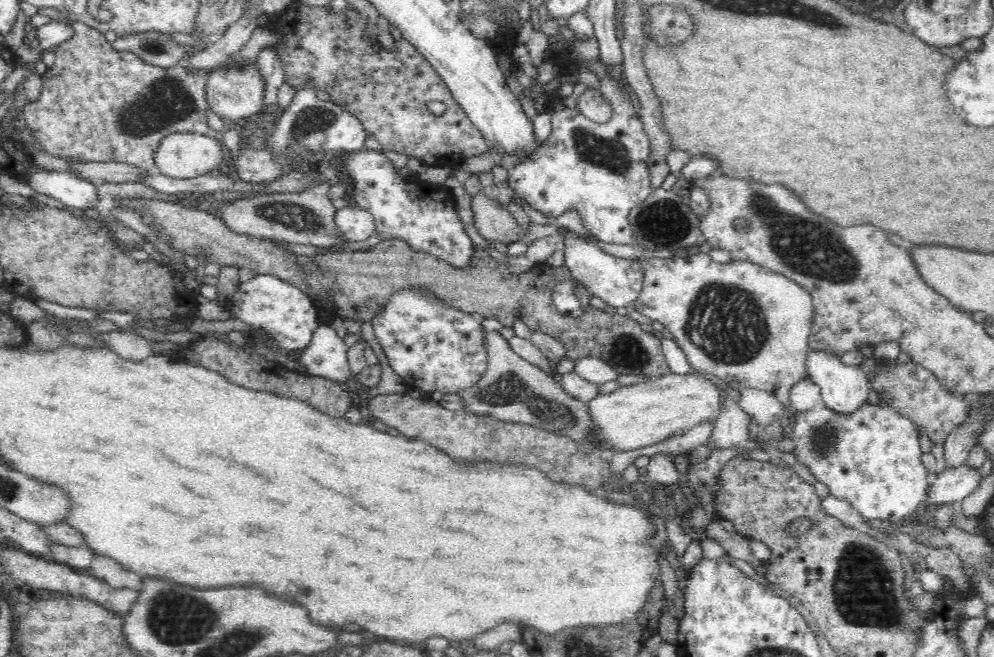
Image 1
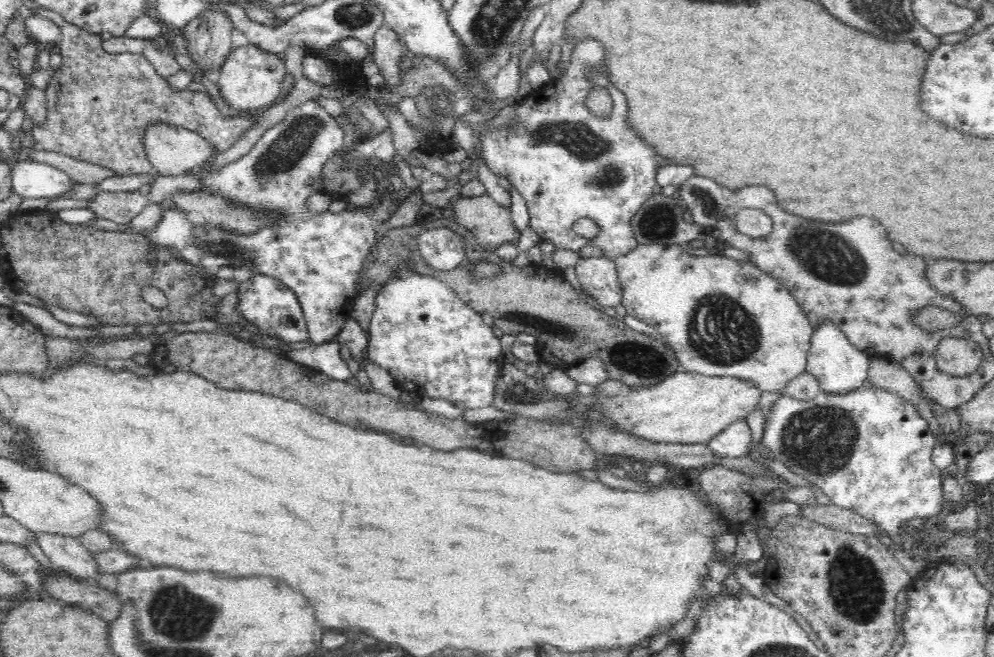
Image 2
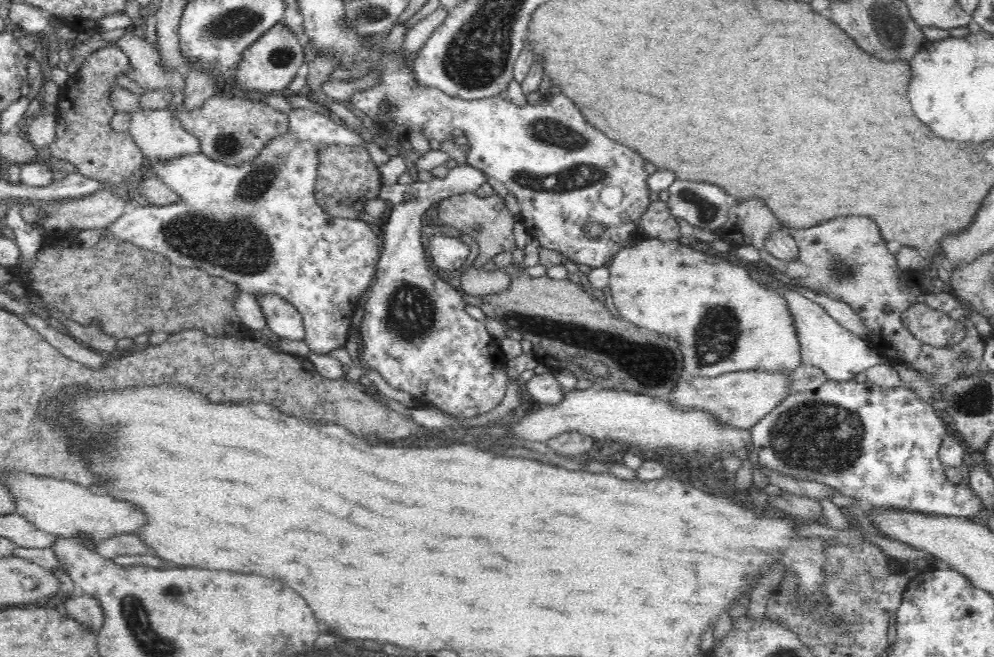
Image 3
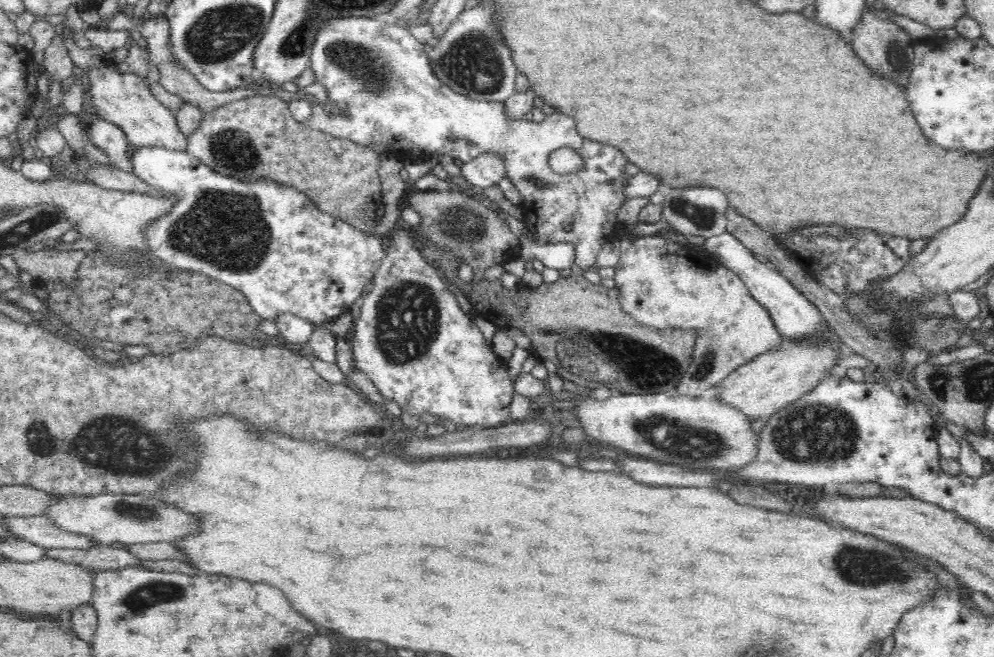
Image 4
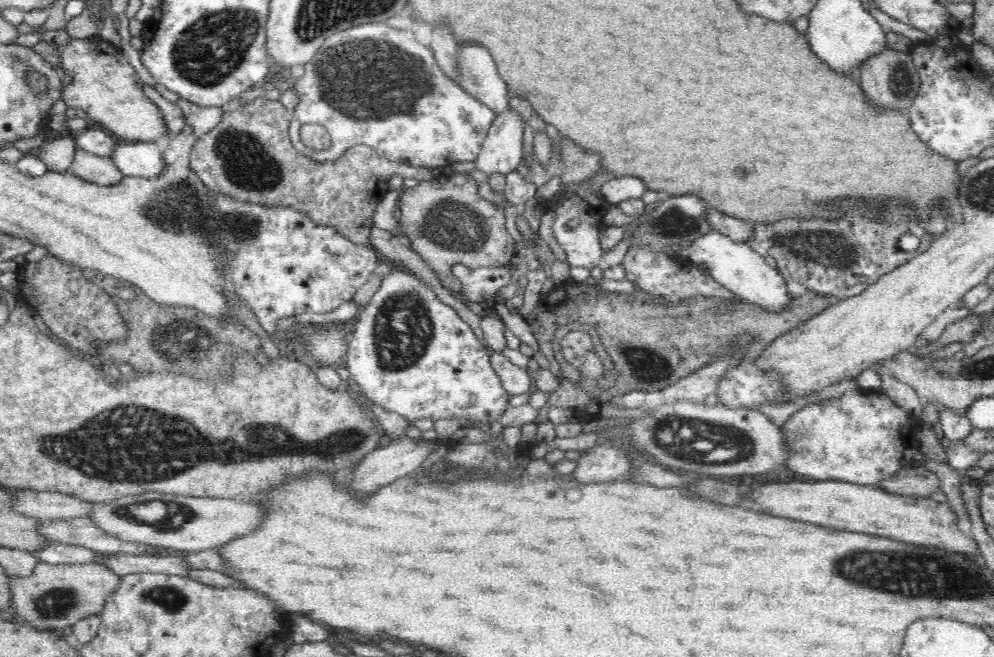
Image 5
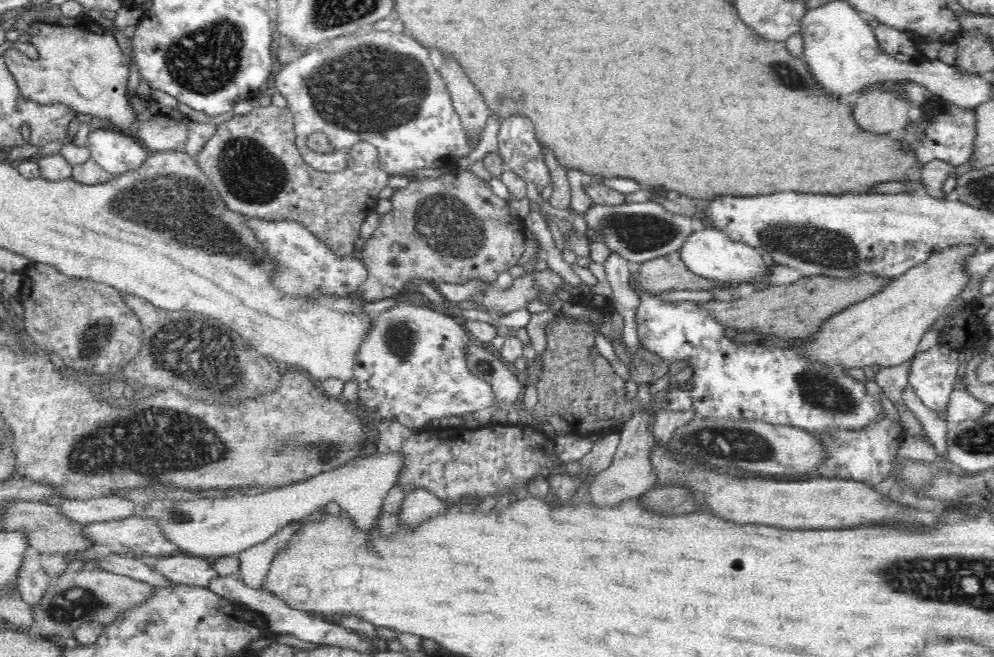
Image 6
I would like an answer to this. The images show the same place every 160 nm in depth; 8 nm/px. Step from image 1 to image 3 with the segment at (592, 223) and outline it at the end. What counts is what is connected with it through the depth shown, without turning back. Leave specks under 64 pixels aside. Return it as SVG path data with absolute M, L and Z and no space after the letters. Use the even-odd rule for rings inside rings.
M403 47L396 51L380 53L380 60L366 73L376 76L376 84L354 92L348 104L369 116L377 126L385 125L384 133L388 135L402 136L405 132L415 132L424 135L429 142L436 140L441 144L446 140L453 140L454 135L459 132L463 134L469 146L465 152L467 165L483 170L488 176L499 180L510 194L517 198L525 230L529 236L535 237L541 246L559 253L565 252L565 256L574 263L586 264L595 269L604 266L604 262L610 256L615 256L622 248L630 247L630 242L639 237L638 222L650 204L650 189L646 185L649 175L644 171L646 162L634 149L612 140L602 131L592 127L570 97L562 93L550 98L546 95L542 96L538 104L526 104L523 107L512 104L502 95L478 100L452 98L438 88L419 84L413 64L409 65L408 62L410 54L407 54ZM380 106L388 106L386 114L382 113ZM382 118L388 118L390 121L380 121ZM606 186L619 186L623 190L621 202L614 207L604 205L598 197L602 188ZM590 223L602 225L604 234L590 236L587 230Z

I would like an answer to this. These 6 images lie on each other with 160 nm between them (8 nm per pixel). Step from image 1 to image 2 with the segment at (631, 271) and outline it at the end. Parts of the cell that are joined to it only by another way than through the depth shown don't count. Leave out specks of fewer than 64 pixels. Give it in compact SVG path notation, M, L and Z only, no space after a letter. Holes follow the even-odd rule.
M604 257L580 258L575 273L582 290L606 310L620 308L620 283L616 279L615 261Z

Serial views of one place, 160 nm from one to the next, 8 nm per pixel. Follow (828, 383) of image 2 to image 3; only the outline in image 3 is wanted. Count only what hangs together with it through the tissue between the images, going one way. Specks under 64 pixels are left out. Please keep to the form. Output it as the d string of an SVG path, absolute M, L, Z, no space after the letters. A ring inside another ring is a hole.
M774 277L771 280L757 278L766 289L774 291L786 300L786 307L792 315L792 323L796 329L798 345L800 345L801 361L805 365L811 365L822 369L829 380L845 382L853 380L858 373L864 373L868 368L876 364L891 364L890 360L882 356L876 348L872 347L868 340L862 340L857 335L844 329L832 316L828 315L818 303L808 299L794 288L788 288Z

